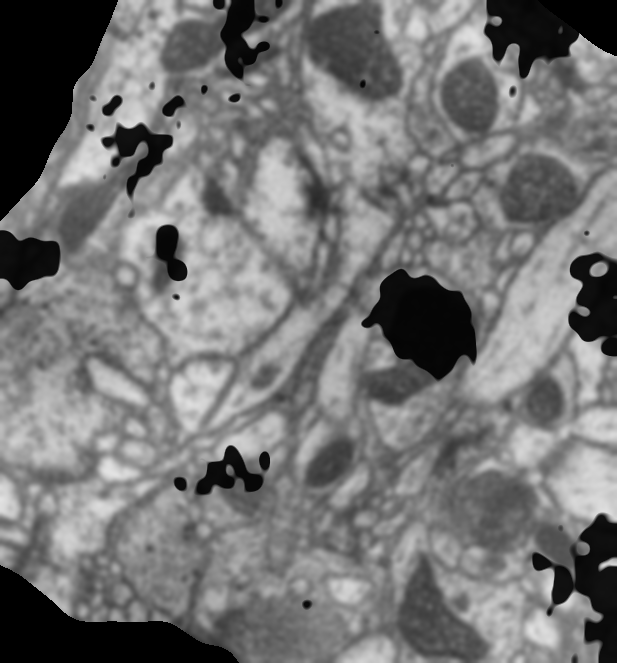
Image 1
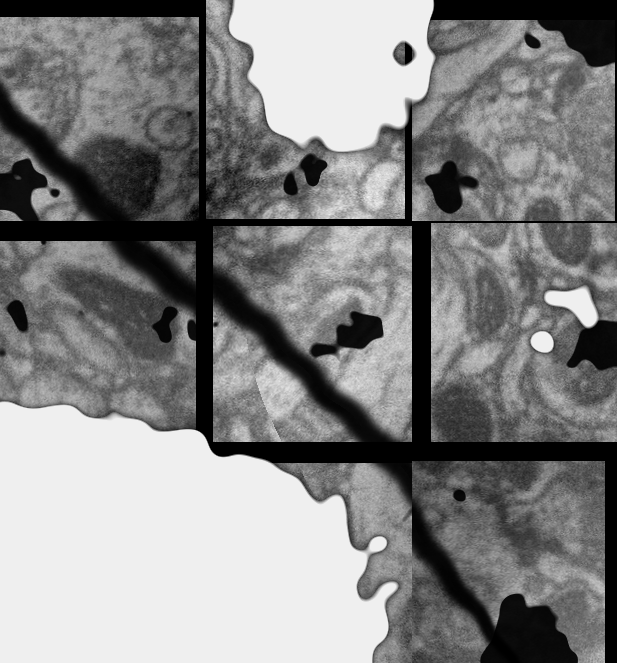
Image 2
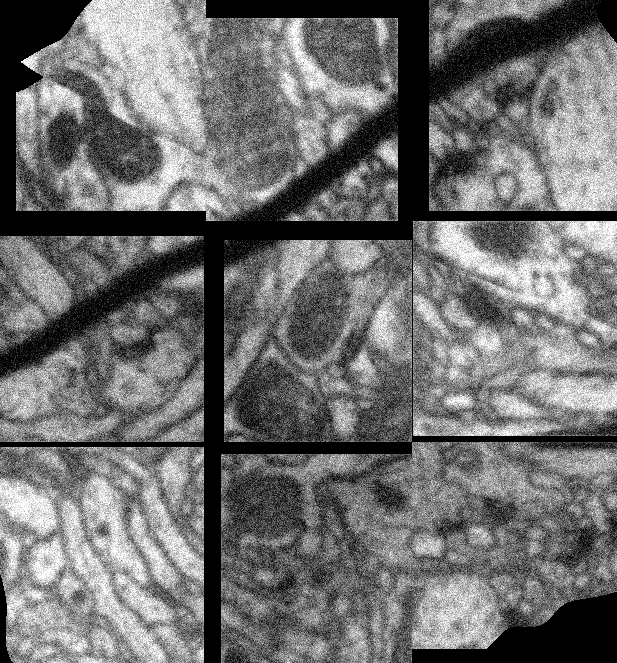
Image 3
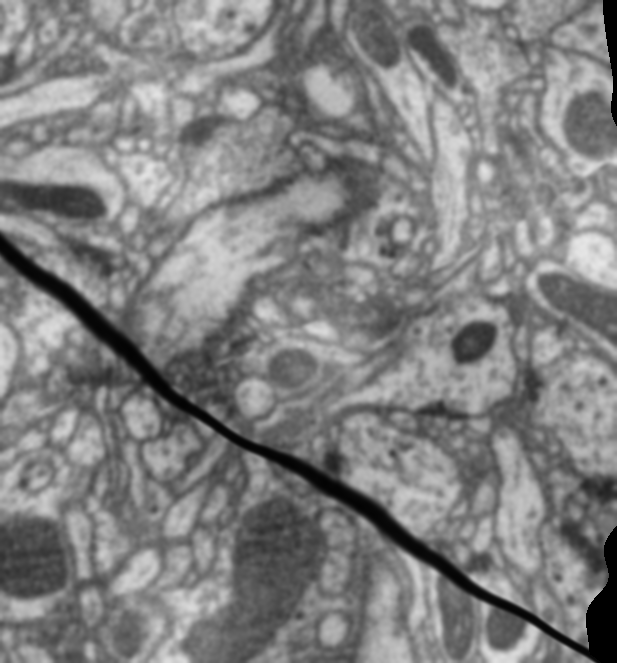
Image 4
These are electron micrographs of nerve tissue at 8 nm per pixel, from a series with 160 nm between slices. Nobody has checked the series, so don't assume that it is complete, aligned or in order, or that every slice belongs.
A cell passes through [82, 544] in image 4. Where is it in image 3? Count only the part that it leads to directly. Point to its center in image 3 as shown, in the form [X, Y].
[434, 44]

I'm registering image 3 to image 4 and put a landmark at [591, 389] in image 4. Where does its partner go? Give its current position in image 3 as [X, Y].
[5, 385]

